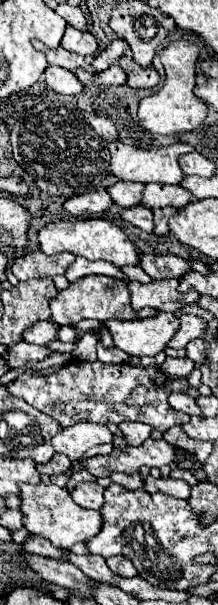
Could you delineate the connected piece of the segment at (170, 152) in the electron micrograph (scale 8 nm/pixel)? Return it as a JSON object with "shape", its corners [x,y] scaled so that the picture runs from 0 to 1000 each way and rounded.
{"shape":[[[560,233],[505,236],[505,276],[541,296],[633,302],[807,306],[844,293],[817,273],[817,256],[890,250],[853,236],[798,236],[734,246],[642,246]]]}

